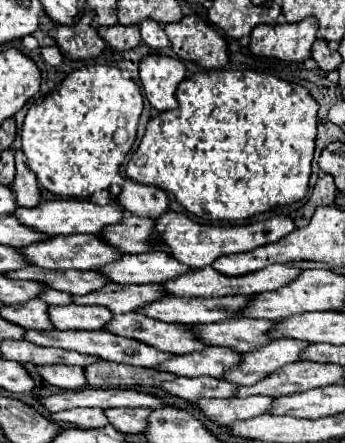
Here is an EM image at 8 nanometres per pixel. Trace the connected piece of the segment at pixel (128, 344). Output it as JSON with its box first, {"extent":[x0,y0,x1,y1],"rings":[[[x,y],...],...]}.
{"extent":[25,329,173,367],"rings":[[[25,329],[25,339],[41,345],[41,347],[61,347],[67,351],[77,351],[81,355],[97,355],[105,361],[115,361],[115,363],[127,363],[127,365],[139,365],[139,367],[155,367],[163,361],[167,361],[173,355],[167,355],[163,351],[157,351],[141,341],[133,341],[133,339],[125,339],[125,337],[117,337],[113,333],[107,331],[29,331]]]}

